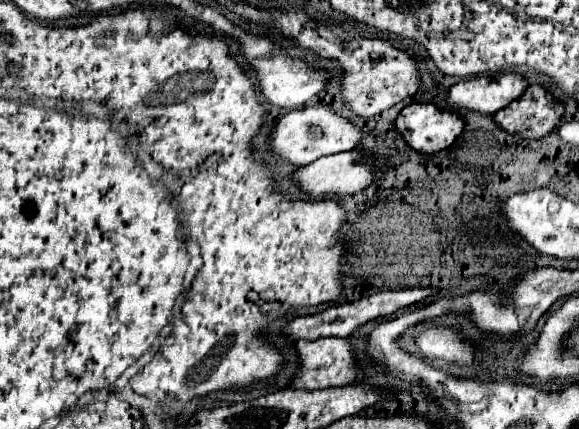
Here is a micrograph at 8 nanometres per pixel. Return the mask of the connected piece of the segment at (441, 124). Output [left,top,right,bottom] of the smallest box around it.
[396,104,464,152]

